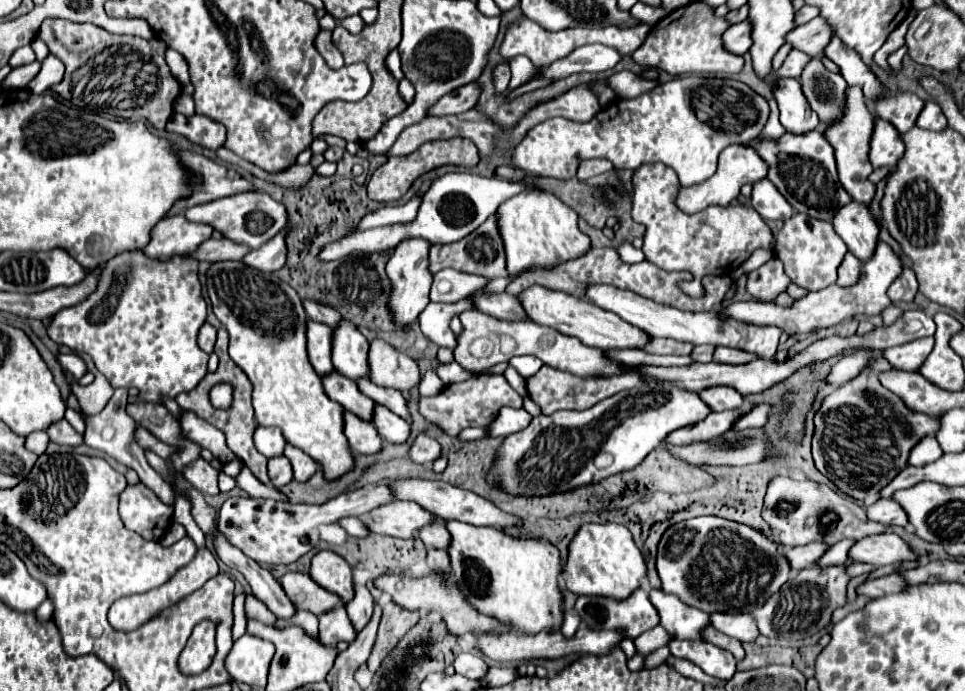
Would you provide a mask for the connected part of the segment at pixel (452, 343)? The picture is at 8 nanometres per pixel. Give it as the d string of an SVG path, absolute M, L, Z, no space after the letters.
M469 297L453 304L429 303L419 315L423 335L438 346L453 350L457 346L457 339L455 334L451 333L449 323L455 315L468 309L474 309Z

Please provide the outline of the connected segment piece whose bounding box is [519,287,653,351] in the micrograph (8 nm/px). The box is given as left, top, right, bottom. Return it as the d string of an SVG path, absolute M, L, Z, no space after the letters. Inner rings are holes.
M531 287L529 291L523 291L519 295L525 311L529 313L529 319L533 319L539 325L553 327L561 331L563 335L577 337L583 345L589 347L599 347L599 349L643 349L645 345L651 343L651 335L635 325L629 325L623 321L617 313L605 311L589 301L581 301L577 297L571 297L561 291L549 291L545 287Z

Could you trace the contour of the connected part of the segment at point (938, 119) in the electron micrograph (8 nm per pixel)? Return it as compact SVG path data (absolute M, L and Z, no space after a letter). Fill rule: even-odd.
M927 101L925 109L921 111L921 115L917 119L917 127L923 127L923 129L929 129L929 131L945 131L947 119L945 119L941 107L933 101Z

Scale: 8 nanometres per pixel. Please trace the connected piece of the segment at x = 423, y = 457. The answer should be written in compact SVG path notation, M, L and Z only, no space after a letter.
M419 435L411 447L411 459L421 465L431 465L441 457L441 445L429 435Z

